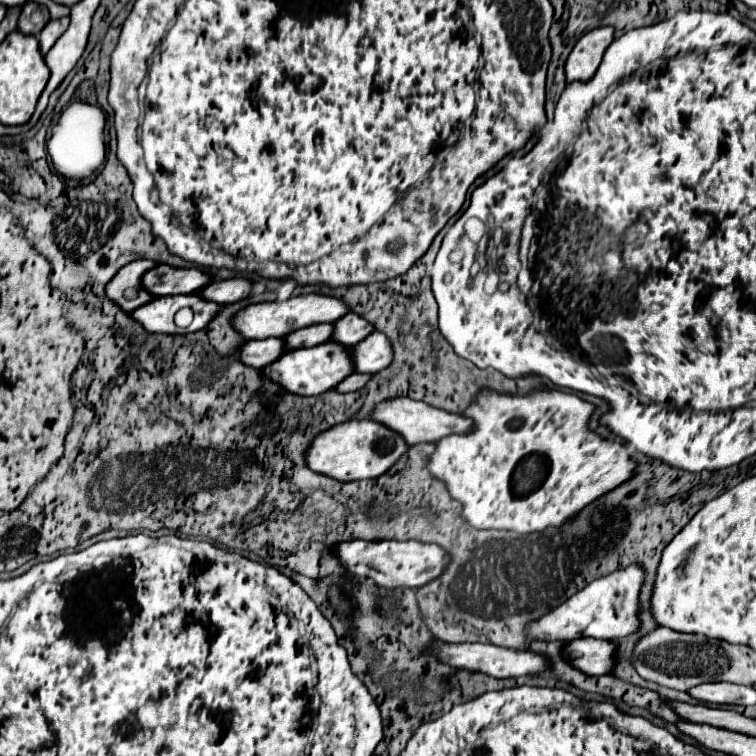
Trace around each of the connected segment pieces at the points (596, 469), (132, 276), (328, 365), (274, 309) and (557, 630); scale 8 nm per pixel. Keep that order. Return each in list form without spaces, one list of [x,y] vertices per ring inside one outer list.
[[[543,385],[541,389],[531,391],[531,393],[499,393],[495,389],[483,387],[483,389],[479,389],[475,393],[473,401],[461,413],[463,417],[467,417],[467,419],[473,421],[473,427],[467,433],[455,433],[455,435],[447,435],[439,439],[439,442],[435,443],[435,451],[427,457],[427,471],[435,479],[439,479],[439,481],[445,483],[451,499],[455,499],[455,501],[461,503],[461,517],[471,527],[475,527],[475,529],[503,529],[503,531],[515,531],[515,533],[539,533],[539,531],[545,531],[547,527],[559,529],[567,521],[575,519],[575,515],[583,507],[587,507],[595,499],[607,495],[609,491],[613,491],[615,487],[619,487],[621,483],[625,483],[627,479],[631,479],[635,475],[637,463],[629,457],[625,445],[623,443],[617,443],[617,441],[611,441],[611,439],[603,439],[599,433],[595,433],[595,431],[589,429],[589,419],[591,419],[591,413],[593,411],[595,411],[595,405],[593,403],[583,401],[575,393],[565,393],[561,389],[547,387],[547,385]]]
[[[137,259],[123,265],[115,273],[115,277],[107,283],[107,299],[111,299],[115,305],[119,305],[127,313],[149,303],[153,295],[149,295],[141,287],[141,275],[153,267],[155,263],[149,259]]]
[[[319,343],[315,347],[301,347],[295,351],[287,351],[287,355],[281,355],[275,359],[275,363],[261,369],[261,375],[267,375],[273,383],[279,383],[287,393],[295,395],[321,395],[325,391],[331,391],[339,381],[343,381],[347,375],[353,373],[351,355],[347,355],[347,347],[339,343]]]
[[[311,293],[305,297],[303,295],[289,297],[287,301],[263,301],[263,303],[247,305],[239,313],[235,313],[235,317],[231,319],[231,325],[239,335],[245,335],[245,339],[267,339],[267,337],[283,337],[291,331],[297,331],[301,327],[315,325],[315,323],[333,323],[345,313],[349,313],[349,309],[341,299]]]
[[[625,567],[619,569],[603,579],[597,579],[595,583],[589,583],[587,587],[579,589],[573,597],[569,597],[559,607],[553,607],[543,615],[543,619],[527,625],[527,635],[531,639],[541,641],[571,641],[579,637],[595,637],[595,639],[621,639],[629,633],[635,633],[639,627],[637,619],[637,597],[639,597],[639,585],[643,581],[643,569],[641,567]]]

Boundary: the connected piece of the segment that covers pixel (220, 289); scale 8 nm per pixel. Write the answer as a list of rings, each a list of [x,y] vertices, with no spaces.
[[[225,279],[225,281],[211,281],[207,287],[199,289],[197,295],[207,299],[207,301],[213,301],[213,303],[219,303],[219,305],[225,305],[225,303],[235,303],[243,297],[247,297],[251,293],[251,283],[247,279]]]

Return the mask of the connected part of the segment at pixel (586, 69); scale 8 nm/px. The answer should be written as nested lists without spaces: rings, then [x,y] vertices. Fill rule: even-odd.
[[[597,27],[593,31],[585,33],[583,37],[579,37],[579,41],[571,49],[569,57],[565,59],[567,83],[589,81],[595,75],[595,71],[603,59],[603,53],[611,41],[613,41],[611,27]]]

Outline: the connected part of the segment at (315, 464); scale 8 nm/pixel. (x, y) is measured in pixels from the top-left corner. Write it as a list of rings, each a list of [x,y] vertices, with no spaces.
[[[349,419],[339,423],[311,439],[313,443],[305,451],[305,465],[321,475],[327,475],[337,481],[357,481],[357,479],[375,479],[385,473],[405,451],[407,443],[395,431],[387,429],[381,423]]]

